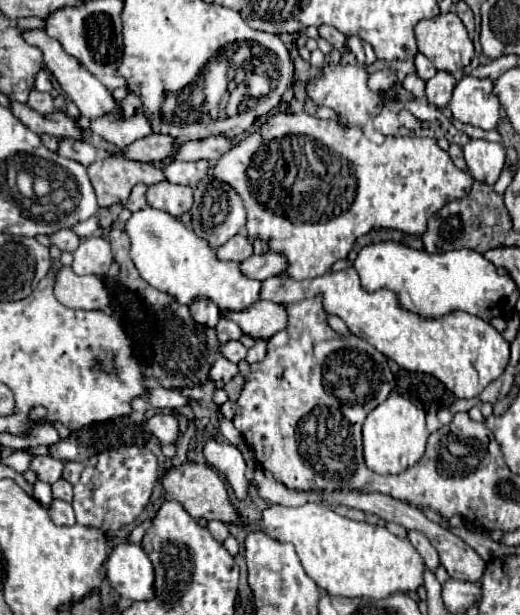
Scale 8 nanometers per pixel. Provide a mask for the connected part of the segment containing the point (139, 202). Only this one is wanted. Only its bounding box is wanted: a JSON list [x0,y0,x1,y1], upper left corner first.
[126,184,146,212]

